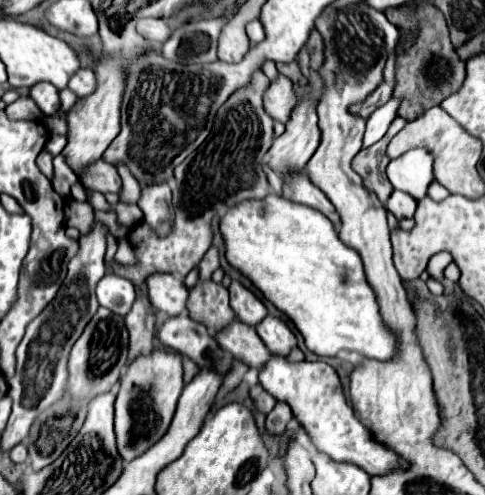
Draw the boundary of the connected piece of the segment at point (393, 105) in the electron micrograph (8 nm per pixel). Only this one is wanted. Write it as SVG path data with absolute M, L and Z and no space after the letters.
M392 97L386 105L382 105L380 109L376 109L376 111L368 117L366 133L364 133L364 139L362 139L362 147L364 147L364 149L370 147L370 145L374 145L376 141L380 141L380 139L386 135L392 119L396 117L398 103L400 103L400 99L394 99L394 97Z

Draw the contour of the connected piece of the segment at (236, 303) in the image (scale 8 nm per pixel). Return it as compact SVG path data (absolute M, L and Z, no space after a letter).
M240 283L230 285L230 307L234 309L238 321L250 327L256 327L266 317L264 303Z

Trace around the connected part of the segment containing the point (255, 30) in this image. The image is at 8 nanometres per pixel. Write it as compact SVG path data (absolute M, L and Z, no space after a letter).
M258 19L256 21L250 21L246 25L246 33L248 33L248 37L250 37L252 43L260 43L264 39L264 29L262 29L262 23Z

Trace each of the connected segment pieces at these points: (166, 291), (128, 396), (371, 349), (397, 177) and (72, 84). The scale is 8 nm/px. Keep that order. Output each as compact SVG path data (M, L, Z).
M152 273L146 279L146 291L152 307L166 313L168 317L180 315L186 309L188 289L184 283L168 273Z
M154 349L148 357L138 357L126 369L126 375L120 379L114 417L116 447L124 463L142 455L168 431L182 387L182 359L172 351Z
M268 195L266 199L248 199L234 205L226 211L226 215L220 217L220 233L224 239L226 261L248 277L252 285L296 325L312 353L332 357L340 349L346 349L378 361L396 357L396 335L382 325L384 321L378 313L372 287L364 277L360 255L340 241L336 229L320 211L292 203L278 195Z
M412 149L404 157L392 159L388 165L388 179L394 189L422 201L428 185L434 181L432 155L426 149Z
M80 69L80 73L70 77L70 81L68 81L68 89L74 91L78 97L84 97L84 95L92 93L94 87L96 87L96 79L94 79L92 69Z

